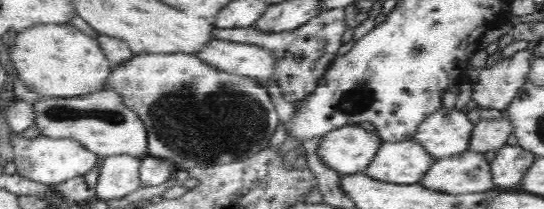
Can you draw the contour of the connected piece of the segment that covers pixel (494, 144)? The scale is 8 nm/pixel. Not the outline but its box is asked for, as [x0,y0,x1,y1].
[469,111,515,152]

